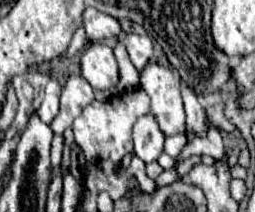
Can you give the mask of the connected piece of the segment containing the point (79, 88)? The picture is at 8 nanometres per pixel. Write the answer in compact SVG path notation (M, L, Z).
M70 77L62 89L62 97L60 97L60 111L56 115L56 119L50 123L54 133L64 133L72 121L80 115L80 111L94 101L94 91L88 85L88 81L84 77Z

